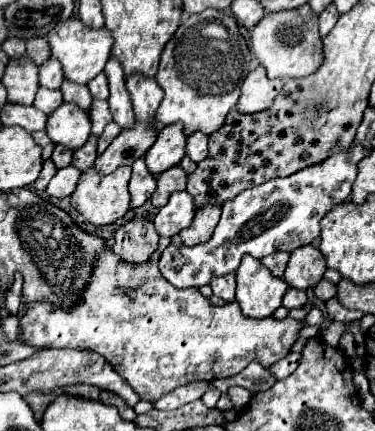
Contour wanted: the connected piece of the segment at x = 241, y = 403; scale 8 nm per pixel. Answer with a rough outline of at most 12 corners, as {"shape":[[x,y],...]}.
{"shape":[[240,386],[228,388],[234,410],[242,410],[252,396]]}

